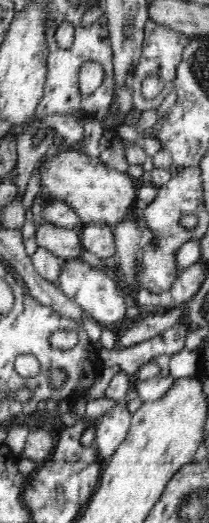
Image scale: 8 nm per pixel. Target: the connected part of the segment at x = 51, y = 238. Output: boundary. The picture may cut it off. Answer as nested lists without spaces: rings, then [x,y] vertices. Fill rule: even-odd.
[[[43,223],[36,228],[35,235],[37,246],[50,250],[63,260],[82,256],[79,228],[66,229]]]

